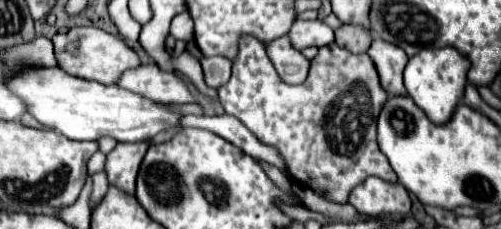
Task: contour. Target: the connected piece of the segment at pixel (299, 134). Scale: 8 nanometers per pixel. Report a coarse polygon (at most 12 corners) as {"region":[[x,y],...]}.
{"region":[[243,37],[225,113],[293,183],[347,203],[371,175],[387,93],[337,43],[289,85]]}

